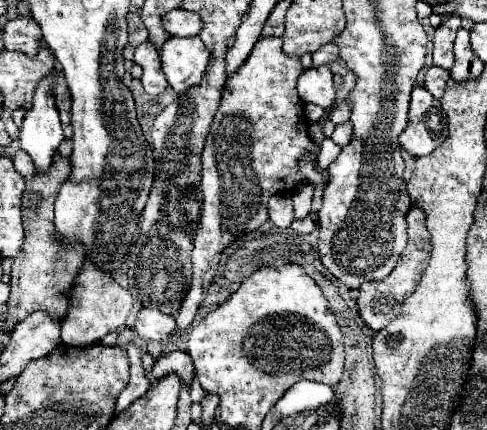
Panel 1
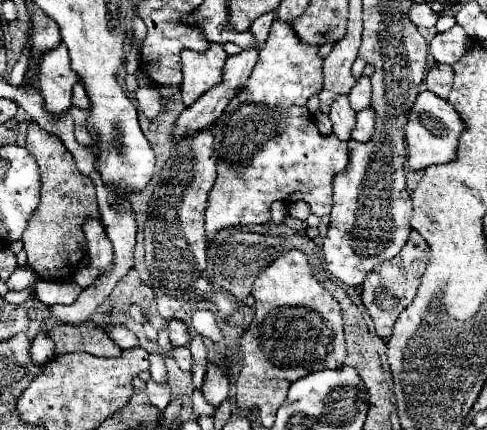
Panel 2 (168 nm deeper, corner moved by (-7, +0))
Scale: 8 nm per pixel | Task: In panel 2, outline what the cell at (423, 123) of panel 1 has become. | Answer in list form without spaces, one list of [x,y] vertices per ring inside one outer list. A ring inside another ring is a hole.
[[[421,92],[407,122],[407,166],[421,170],[431,164],[443,164],[455,158],[457,140],[463,132],[463,122],[451,104],[433,92]]]

